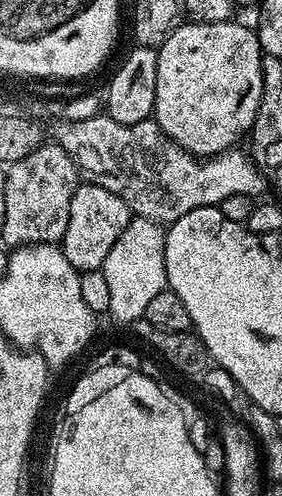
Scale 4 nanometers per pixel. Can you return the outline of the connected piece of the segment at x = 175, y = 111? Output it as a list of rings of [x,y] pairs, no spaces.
[[[238,20],[221,23],[184,23],[158,46],[157,52],[157,91],[155,92],[155,111],[153,119],[182,149],[194,157],[212,157],[224,153],[226,149],[236,148],[239,140],[246,138],[254,127],[263,91],[265,54],[259,46],[259,35],[254,28],[246,29],[238,25]]]

